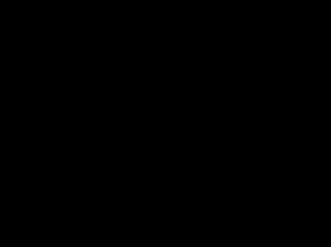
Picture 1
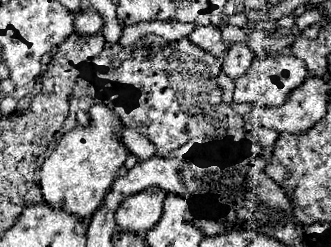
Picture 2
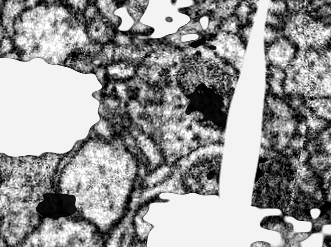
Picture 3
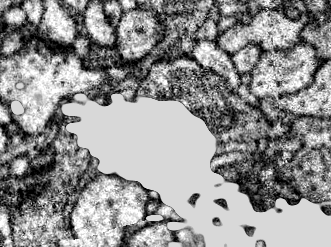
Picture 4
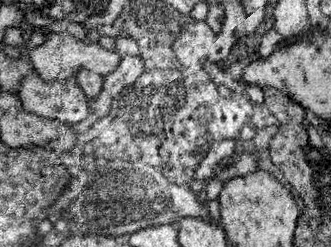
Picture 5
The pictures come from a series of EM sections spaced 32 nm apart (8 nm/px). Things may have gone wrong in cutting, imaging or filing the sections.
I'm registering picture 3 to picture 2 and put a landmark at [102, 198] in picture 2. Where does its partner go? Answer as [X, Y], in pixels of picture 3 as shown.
[122, 206]

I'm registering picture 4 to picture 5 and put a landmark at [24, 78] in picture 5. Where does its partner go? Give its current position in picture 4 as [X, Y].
[309, 50]

